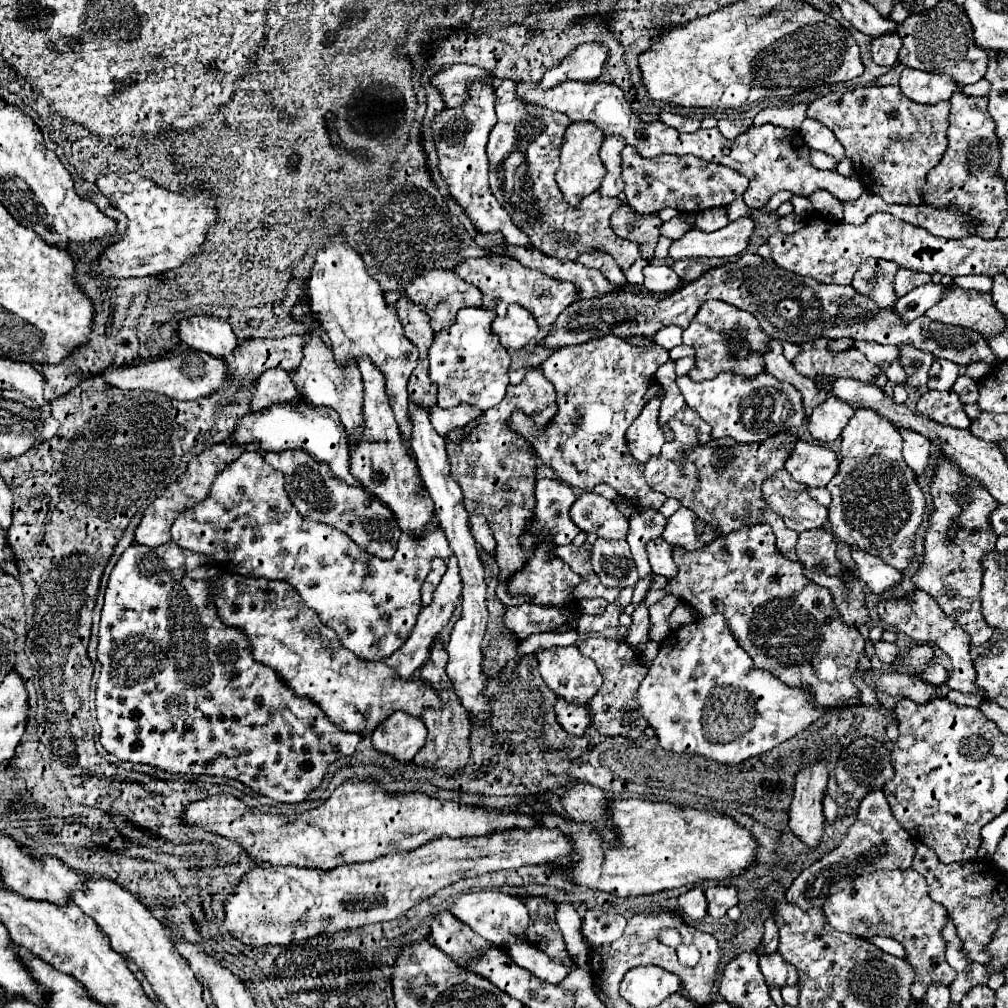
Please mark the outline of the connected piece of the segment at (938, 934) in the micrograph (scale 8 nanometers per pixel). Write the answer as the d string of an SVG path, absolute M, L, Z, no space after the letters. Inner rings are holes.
M882 870L858 876L850 886L832 894L824 902L822 912L828 918L830 926L840 932L856 936L888 936L898 940L906 950L904 960L916 972L916 978L910 986L910 992L916 1000L924 998L926 986L930 986L932 980L946 986L954 982L956 972L944 958L946 942L942 938L942 928L946 924L948 912L942 904L930 900L926 880L916 870Z

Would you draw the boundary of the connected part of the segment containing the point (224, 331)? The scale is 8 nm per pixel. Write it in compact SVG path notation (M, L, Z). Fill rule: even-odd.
M190 316L180 320L178 336L188 346L212 356L230 354L238 344L230 324L212 316Z

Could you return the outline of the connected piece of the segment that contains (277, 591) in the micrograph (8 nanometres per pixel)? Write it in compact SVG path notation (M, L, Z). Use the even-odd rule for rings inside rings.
M222 572L210 592L210 600L226 626L240 628L248 636L256 662L270 666L296 696L310 698L344 732L370 736L398 710L420 718L424 708L442 708L438 692L422 678L398 678L396 670L384 662L362 660L346 650L336 632L302 602L288 582L238 578L238 574Z

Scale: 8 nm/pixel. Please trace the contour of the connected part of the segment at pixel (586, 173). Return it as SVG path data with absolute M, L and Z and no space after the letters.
M572 122L566 132L564 132L564 142L562 142L562 152L560 152L560 170L556 174L556 182L564 194L564 198L572 204L578 206L578 198L584 198L586 194L592 194L598 190L602 178L604 178L604 166L598 156L600 144L602 144L602 130L596 128L592 122Z

